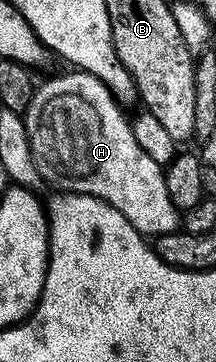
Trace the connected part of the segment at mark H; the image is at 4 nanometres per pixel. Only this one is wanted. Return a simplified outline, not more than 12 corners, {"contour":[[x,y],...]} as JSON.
{"contour":[[48,78],[22,115],[41,179],[142,236],[182,214],[117,95]]}

